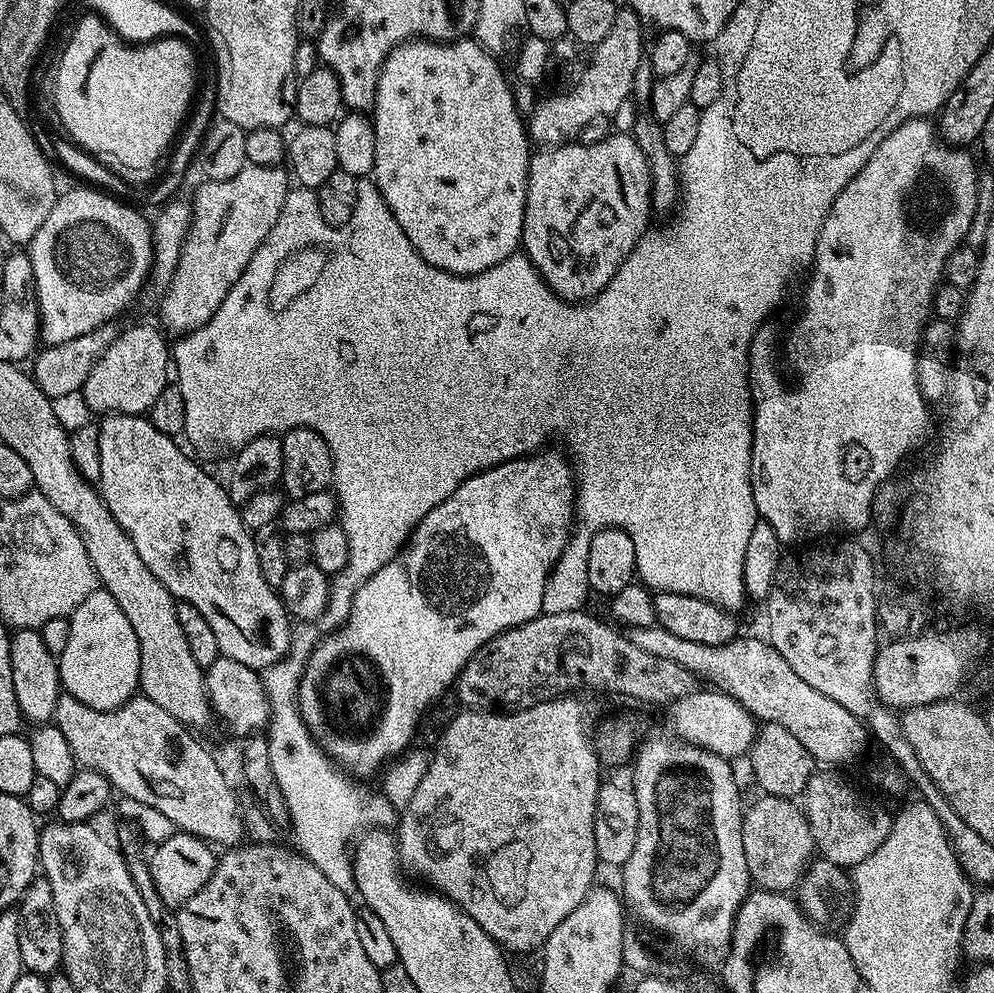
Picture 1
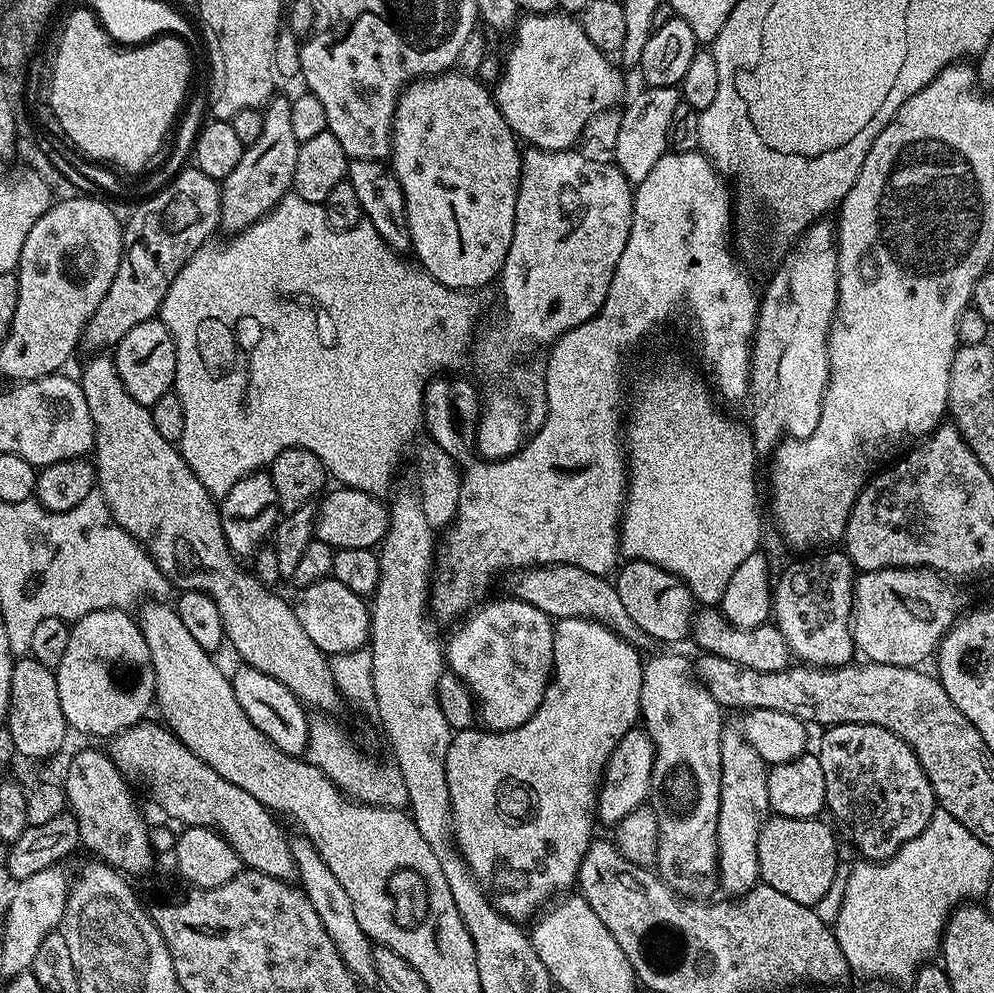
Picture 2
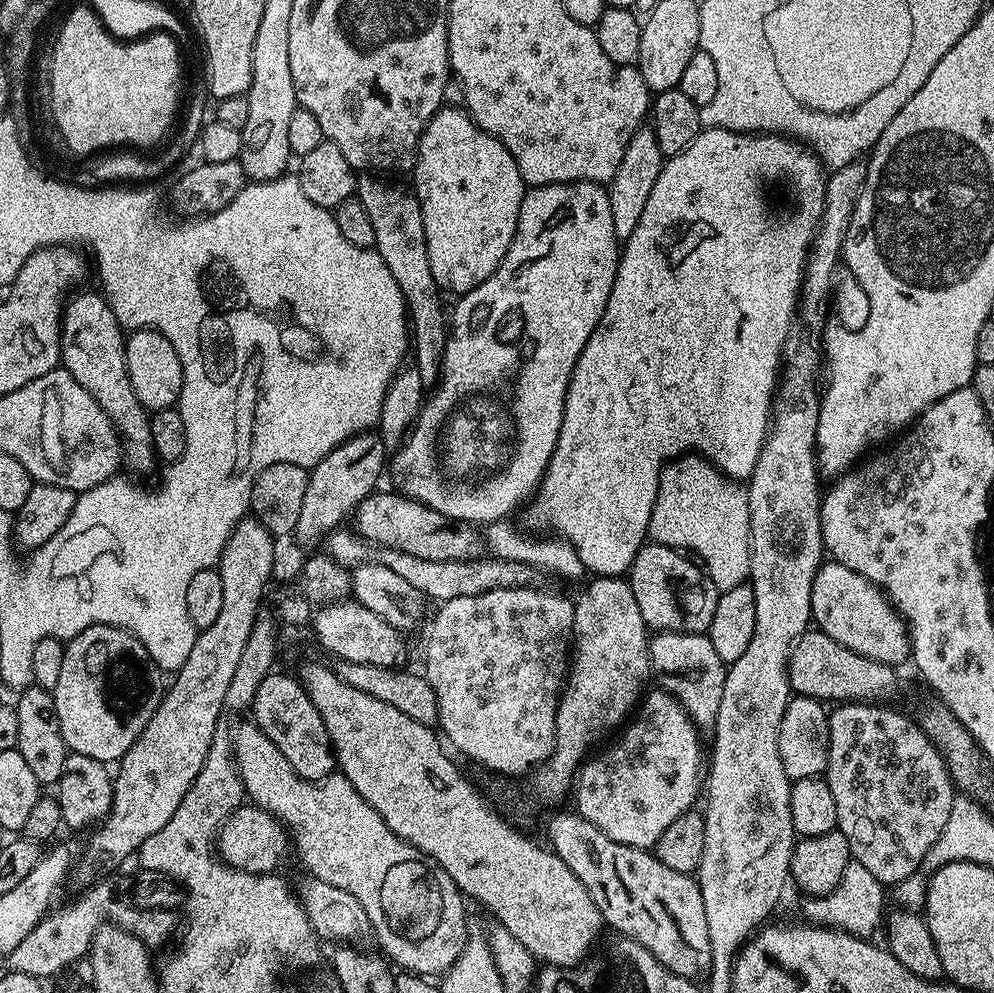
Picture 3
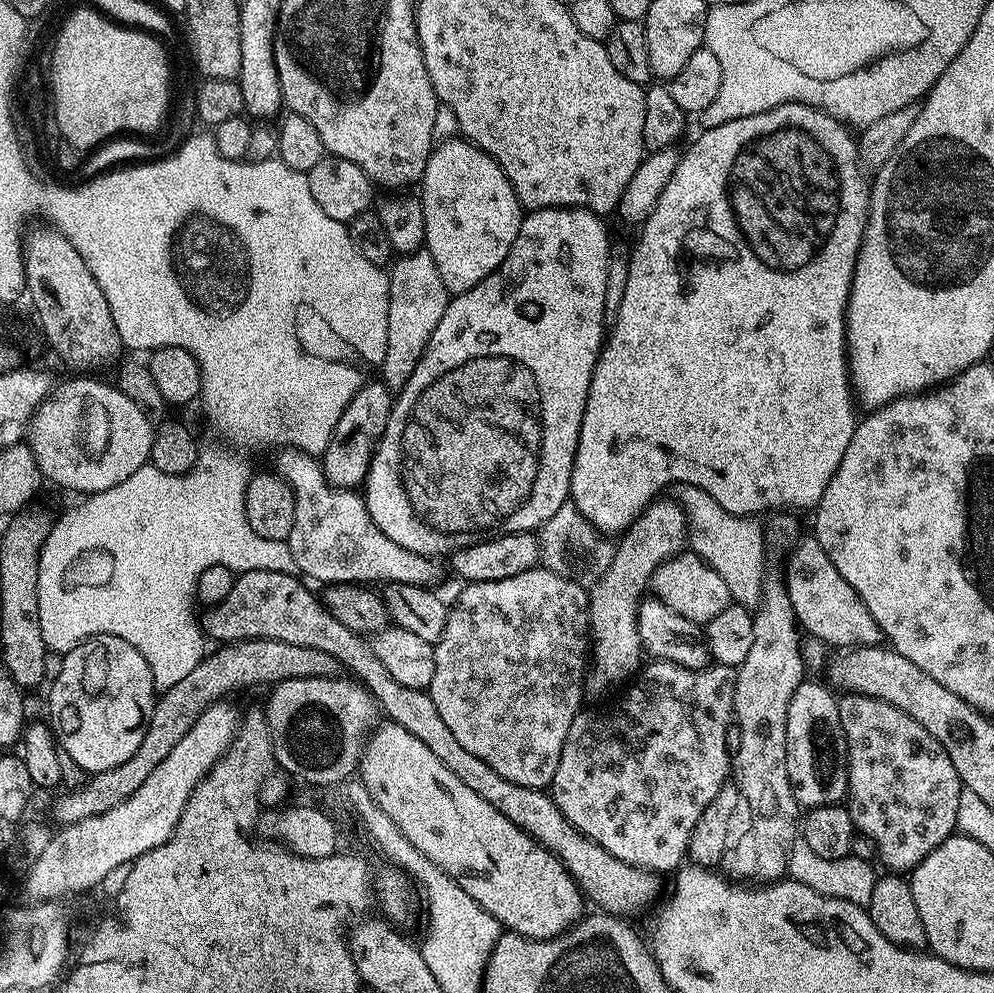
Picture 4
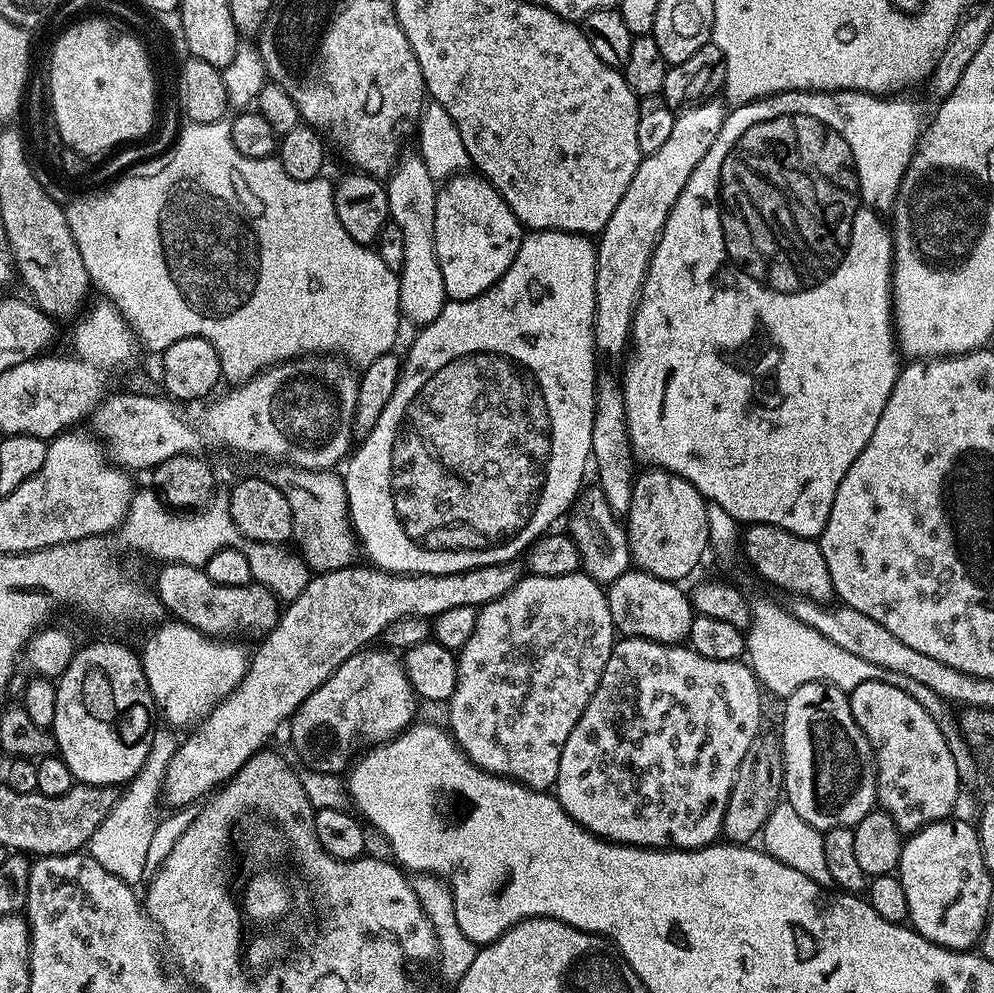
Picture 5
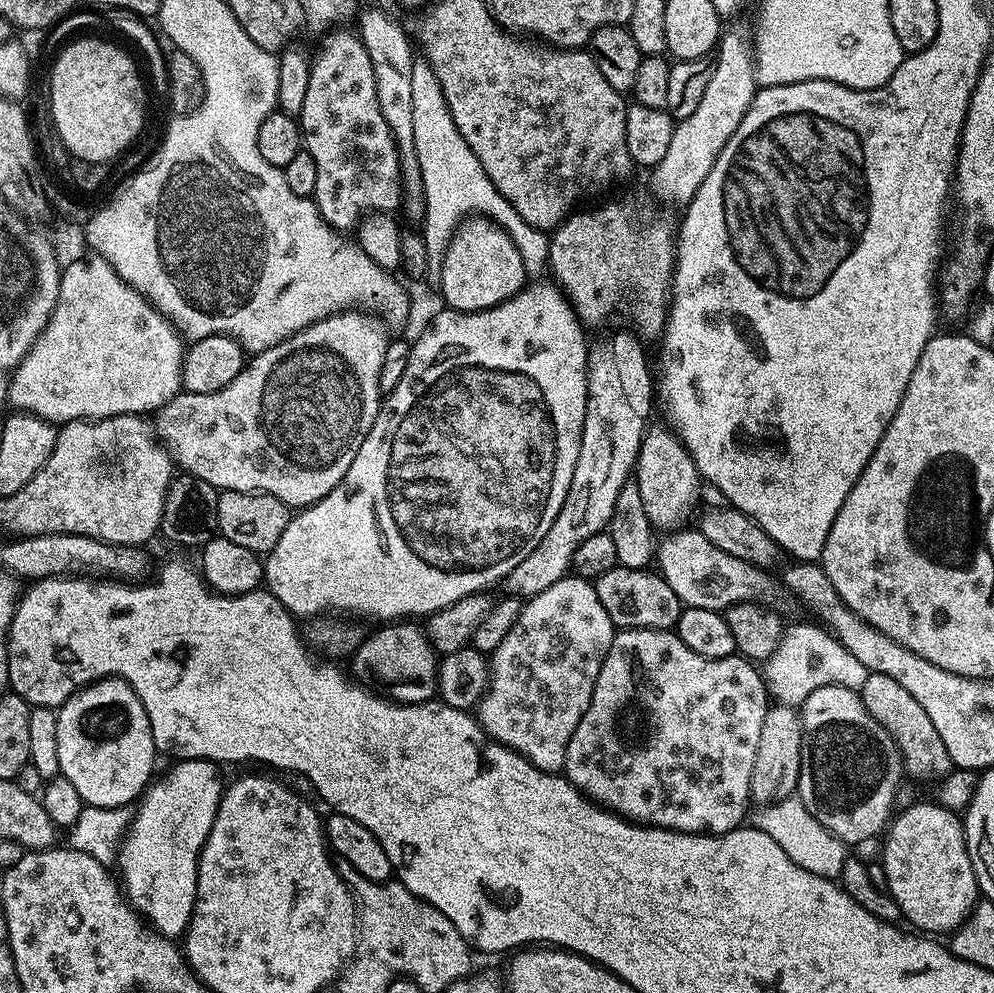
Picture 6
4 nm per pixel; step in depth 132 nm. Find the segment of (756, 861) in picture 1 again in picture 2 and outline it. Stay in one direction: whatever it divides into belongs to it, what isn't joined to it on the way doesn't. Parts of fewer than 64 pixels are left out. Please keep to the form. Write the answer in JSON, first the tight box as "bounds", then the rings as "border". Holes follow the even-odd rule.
{"bounds":[758,815,838,907],"border":[[[771,815],[764,822],[758,838],[758,864],[761,883],[774,887],[780,894],[794,899],[803,905],[815,907],[816,903],[825,896],[838,875],[838,844],[836,836],[823,819],[786,818],[785,816]]]}

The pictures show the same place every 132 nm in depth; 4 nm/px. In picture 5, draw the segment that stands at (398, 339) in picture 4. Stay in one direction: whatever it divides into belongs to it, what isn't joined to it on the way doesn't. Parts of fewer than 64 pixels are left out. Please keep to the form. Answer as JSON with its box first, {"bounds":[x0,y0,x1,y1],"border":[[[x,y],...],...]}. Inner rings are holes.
{"bounds":[387,154,448,326],"border":[[[419,154],[401,155],[392,169],[392,175],[387,177],[388,215],[391,223],[402,230],[404,240],[404,260],[399,272],[400,285],[400,315],[415,326],[423,326],[434,322],[438,314],[442,314],[448,300],[446,285],[442,283],[442,270],[438,266],[438,258],[434,250],[434,206],[438,181],[426,170]]]}

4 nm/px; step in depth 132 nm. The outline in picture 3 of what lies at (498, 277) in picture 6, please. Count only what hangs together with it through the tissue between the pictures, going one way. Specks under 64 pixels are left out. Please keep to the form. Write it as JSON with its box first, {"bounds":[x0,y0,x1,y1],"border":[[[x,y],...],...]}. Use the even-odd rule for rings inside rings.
{"bounds":[416,107,526,293],"border":[[[441,107],[420,135],[416,186],[434,282],[445,293],[474,290],[500,268],[518,226],[526,185],[510,150],[484,132],[463,107]]]}

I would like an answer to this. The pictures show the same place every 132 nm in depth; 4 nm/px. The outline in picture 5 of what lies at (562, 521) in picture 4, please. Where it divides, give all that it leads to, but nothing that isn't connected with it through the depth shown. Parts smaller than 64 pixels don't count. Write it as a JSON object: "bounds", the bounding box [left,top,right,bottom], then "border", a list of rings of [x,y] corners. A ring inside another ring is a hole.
{"bounds":[568,485,631,586],"border":[[[599,485],[585,487],[578,498],[581,504],[578,512],[570,522],[568,534],[579,546],[581,567],[592,580],[607,586],[631,569],[631,556],[629,554],[628,533],[625,525],[617,521],[617,513],[610,510],[605,495]]]}

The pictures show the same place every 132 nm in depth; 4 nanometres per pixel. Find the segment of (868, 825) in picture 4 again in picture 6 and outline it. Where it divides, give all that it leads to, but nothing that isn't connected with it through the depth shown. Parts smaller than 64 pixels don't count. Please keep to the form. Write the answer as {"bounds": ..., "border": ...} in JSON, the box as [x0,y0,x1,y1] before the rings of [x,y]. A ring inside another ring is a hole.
{"bounds":[859,672,954,782],"border":[[[869,672],[866,682],[859,688],[860,700],[866,710],[894,738],[904,762],[904,772],[913,781],[935,780],[940,782],[954,768],[950,754],[946,754],[946,742],[938,735],[938,730],[930,722],[926,710],[903,688],[894,682],[894,678],[886,678],[886,674]]]}

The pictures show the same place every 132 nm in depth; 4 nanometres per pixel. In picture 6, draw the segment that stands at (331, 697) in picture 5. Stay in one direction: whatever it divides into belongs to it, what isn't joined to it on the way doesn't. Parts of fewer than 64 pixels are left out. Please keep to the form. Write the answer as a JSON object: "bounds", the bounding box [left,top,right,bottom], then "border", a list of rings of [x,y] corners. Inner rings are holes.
{"bounds":[351,623,438,704],"border":[[[385,623],[382,626],[385,628],[369,636],[367,633],[351,657],[351,675],[361,685],[379,690],[387,699],[398,704],[421,704],[433,699],[438,692],[438,653],[432,648],[425,633],[412,624],[415,623]]]}

